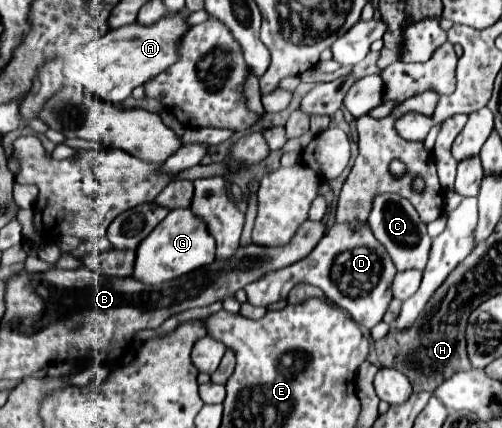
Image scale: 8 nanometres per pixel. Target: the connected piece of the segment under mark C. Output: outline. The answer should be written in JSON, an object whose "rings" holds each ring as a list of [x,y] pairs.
{"rings":[[[377,195],[371,215],[369,215],[369,227],[375,239],[387,249],[399,273],[407,269],[419,269],[419,271],[425,269],[429,249],[431,249],[431,237],[427,235],[427,229],[409,199],[401,195]]]}

